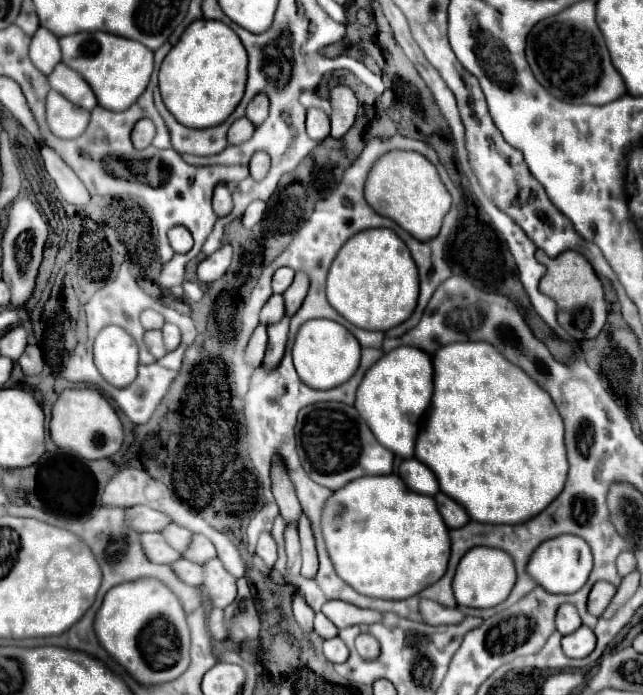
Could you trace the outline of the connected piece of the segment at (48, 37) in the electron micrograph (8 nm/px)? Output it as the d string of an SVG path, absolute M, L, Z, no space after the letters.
M39 28L31 38L29 58L37 70L41 70L43 74L49 74L55 68L55 64L59 64L61 60L59 40L55 38L55 34L51 34L45 28Z

